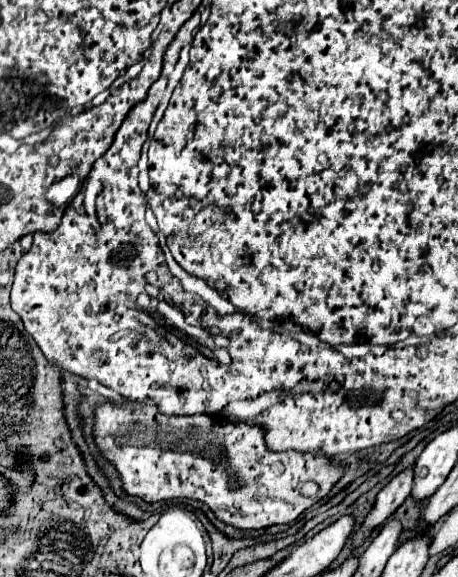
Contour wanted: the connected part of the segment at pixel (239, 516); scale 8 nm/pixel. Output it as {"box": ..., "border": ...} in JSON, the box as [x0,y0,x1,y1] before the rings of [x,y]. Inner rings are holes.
{"box":[95,402,343,528],"border":[[[105,402],[101,406],[97,406],[97,418],[95,418],[95,438],[97,438],[97,444],[103,452],[103,456],[115,464],[115,468],[119,470],[119,474],[123,476],[123,490],[129,494],[129,496],[141,496],[145,498],[147,502],[157,502],[157,500],[171,500],[171,498],[191,498],[191,500],[201,500],[225,522],[237,526],[237,528],[265,528],[265,526],[271,526],[271,524],[287,524],[291,520],[295,520],[305,508],[309,508],[311,504],[315,504],[317,500],[321,500],[331,488],[333,484],[341,478],[343,470],[341,466],[331,466],[331,460],[321,456],[321,454],[301,454],[301,452],[295,452],[295,450],[287,450],[287,452],[269,452],[265,442],[263,442],[263,430],[259,426],[251,426],[251,424],[231,424],[227,420],[221,420],[221,418],[213,418],[213,416],[207,416],[207,414],[197,414],[197,416],[163,416],[155,410],[153,404],[145,404],[145,402],[127,402],[125,406],[117,406],[117,404],[111,404],[111,402]],[[305,482],[315,482],[319,484],[319,492],[317,496],[305,496],[301,494],[301,488]]]}

